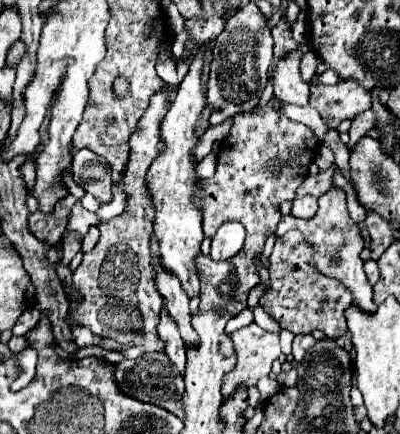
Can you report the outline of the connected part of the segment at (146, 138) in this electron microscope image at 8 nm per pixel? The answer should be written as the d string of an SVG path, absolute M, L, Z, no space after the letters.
M165 85L163 91L151 97L151 105L139 119L139 129L129 139L131 155L123 173L125 191L129 195L127 207L119 217L113 217L99 225L101 239L93 251L83 255L81 265L73 271L71 289L79 291L79 299L71 301L69 317L75 325L89 327L95 335L115 339L121 345L143 345L145 351L163 351L163 343L157 337L157 323L163 305L163 297L159 295L157 285L153 283L153 267L151 267L151 251L149 251L149 235L153 231L151 215L153 215L153 199L147 187L147 167L157 155L159 143L159 123L167 113L169 95L173 87Z

